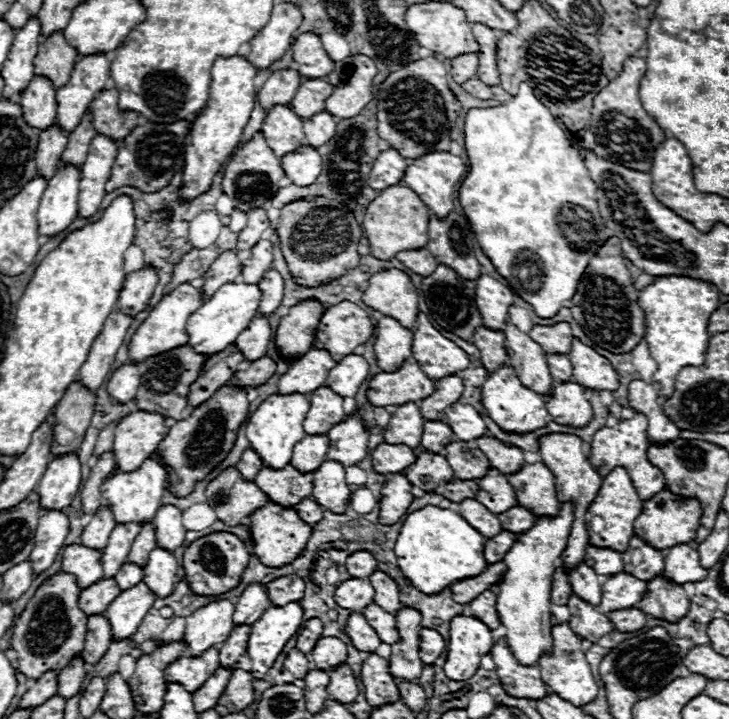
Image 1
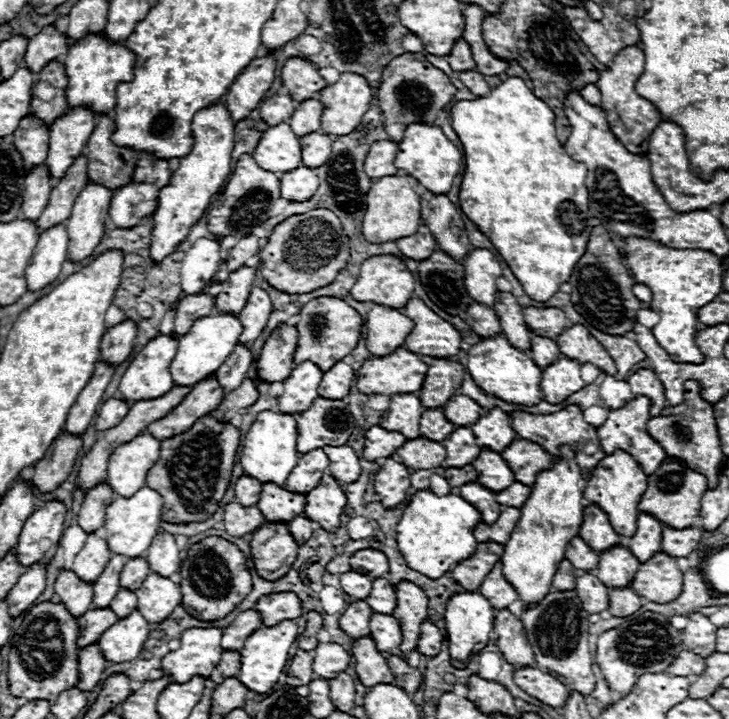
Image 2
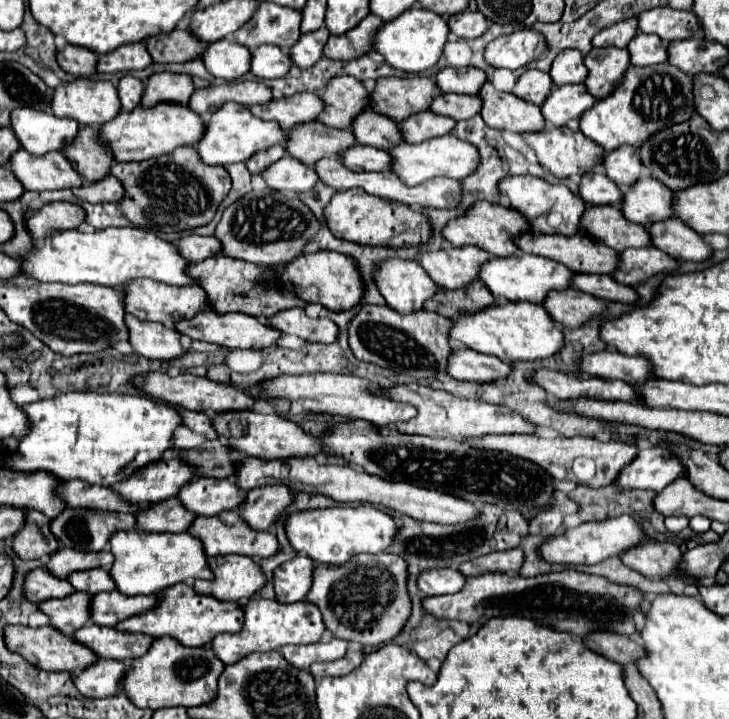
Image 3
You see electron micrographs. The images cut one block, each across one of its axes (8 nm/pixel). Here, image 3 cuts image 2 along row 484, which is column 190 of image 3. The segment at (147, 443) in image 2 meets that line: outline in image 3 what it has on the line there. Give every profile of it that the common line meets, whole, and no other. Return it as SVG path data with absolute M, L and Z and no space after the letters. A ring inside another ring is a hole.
M160 102L152 108L136 106L130 112L120 110L120 114L114 120L100 126L98 138L102 144L108 146L116 162L142 162L160 154L168 154L178 146L198 142L202 130L204 130L204 120L198 118L194 112L190 112L188 106L174 102Z

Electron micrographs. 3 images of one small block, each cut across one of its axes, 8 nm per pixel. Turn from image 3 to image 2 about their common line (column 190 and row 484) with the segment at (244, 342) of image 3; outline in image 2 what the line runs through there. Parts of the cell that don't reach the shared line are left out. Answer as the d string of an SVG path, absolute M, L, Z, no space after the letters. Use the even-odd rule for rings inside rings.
M324 474L320 484L306 494L304 516L318 522L324 530L336 532L340 526L340 514L346 506L346 494L340 488L338 480L330 474Z

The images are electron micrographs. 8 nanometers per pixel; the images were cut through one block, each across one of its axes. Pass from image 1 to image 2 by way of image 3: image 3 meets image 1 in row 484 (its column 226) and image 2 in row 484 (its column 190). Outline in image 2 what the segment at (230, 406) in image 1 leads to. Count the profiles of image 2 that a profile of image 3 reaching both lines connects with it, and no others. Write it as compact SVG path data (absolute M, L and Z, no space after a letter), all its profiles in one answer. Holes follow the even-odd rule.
M202 416L190 430L162 442L160 460L150 468L146 486L154 488L162 500L162 518L166 522L202 522L210 518L224 492L230 486L234 458L240 446L240 432L230 422L220 422L214 416Z

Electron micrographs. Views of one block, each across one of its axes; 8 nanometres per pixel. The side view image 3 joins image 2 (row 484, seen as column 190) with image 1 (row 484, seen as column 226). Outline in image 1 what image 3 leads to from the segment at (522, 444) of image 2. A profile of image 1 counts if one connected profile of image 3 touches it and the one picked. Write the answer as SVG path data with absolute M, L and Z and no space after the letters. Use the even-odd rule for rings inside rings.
M524 464L518 474L508 476L518 504L528 508L536 518L540 516L556 516L560 510L560 502L556 498L554 474L542 464Z

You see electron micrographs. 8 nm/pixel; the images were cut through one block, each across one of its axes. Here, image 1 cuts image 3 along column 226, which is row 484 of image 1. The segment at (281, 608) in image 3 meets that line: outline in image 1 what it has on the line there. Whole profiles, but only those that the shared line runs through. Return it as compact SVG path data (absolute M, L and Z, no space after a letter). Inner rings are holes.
M636 412L636 416L632 420L620 420L616 426L612 428L602 428L594 434L594 440L592 440L592 448L590 448L590 454L588 454L588 460L590 464L596 468L596 472L600 476L606 476L612 468L616 466L622 466L628 470L632 482L634 482L634 488L638 492L638 496L642 500L648 500L652 498L654 494L658 494L662 488L664 488L664 476L658 468L654 468L648 458L646 458L646 450L648 450L648 436L646 436L646 428L648 428L648 420L646 416L642 416L640 412Z

